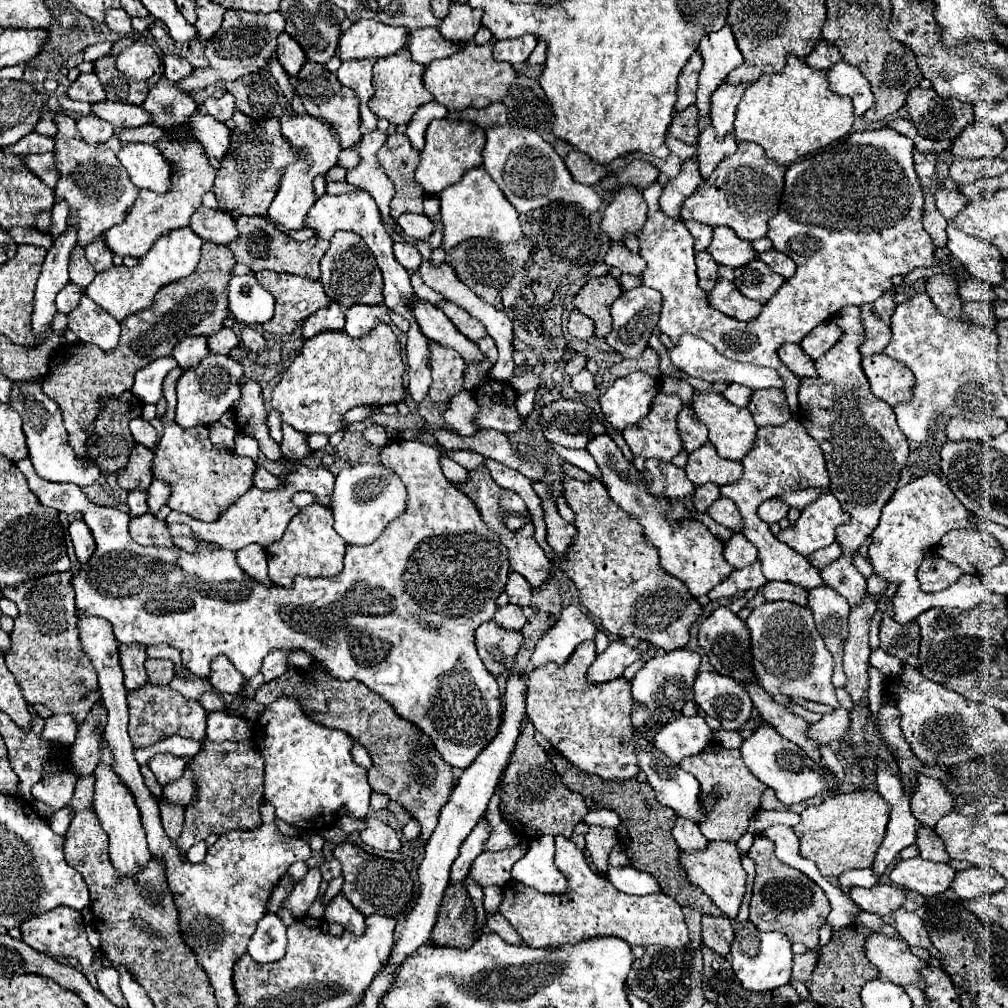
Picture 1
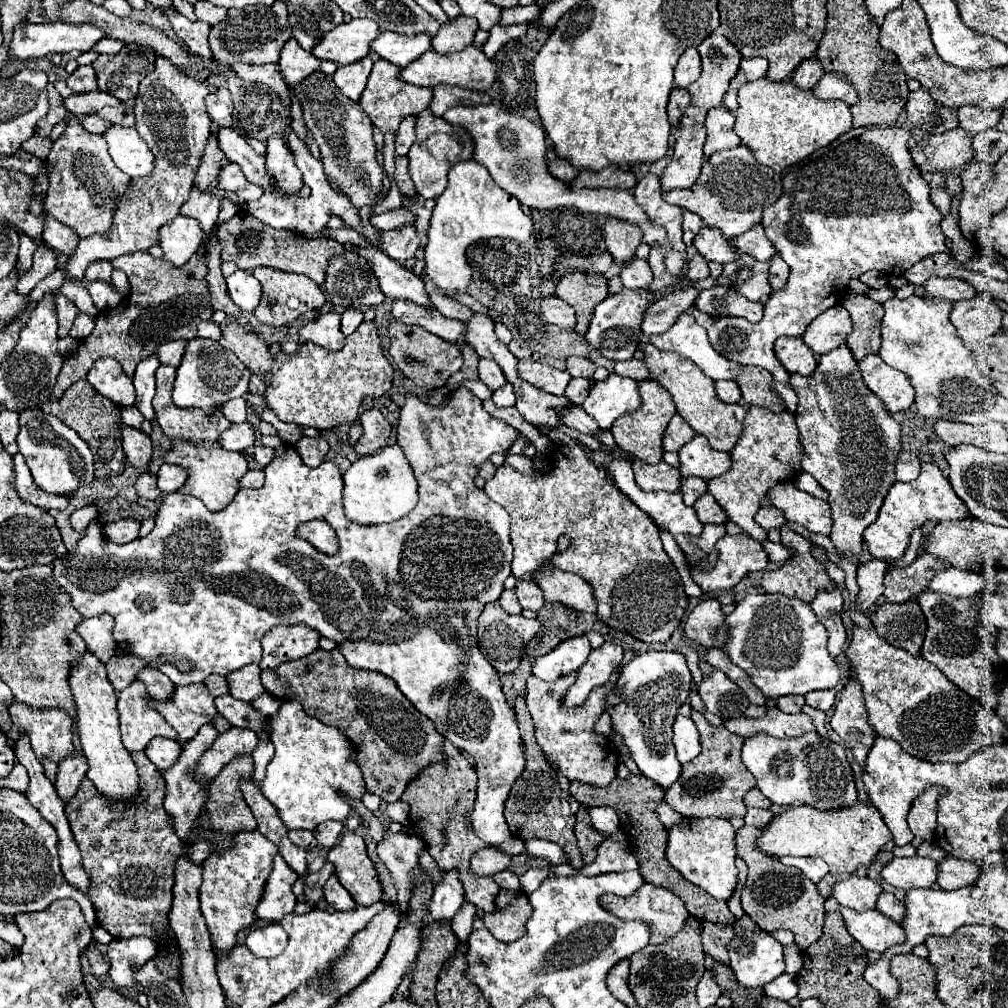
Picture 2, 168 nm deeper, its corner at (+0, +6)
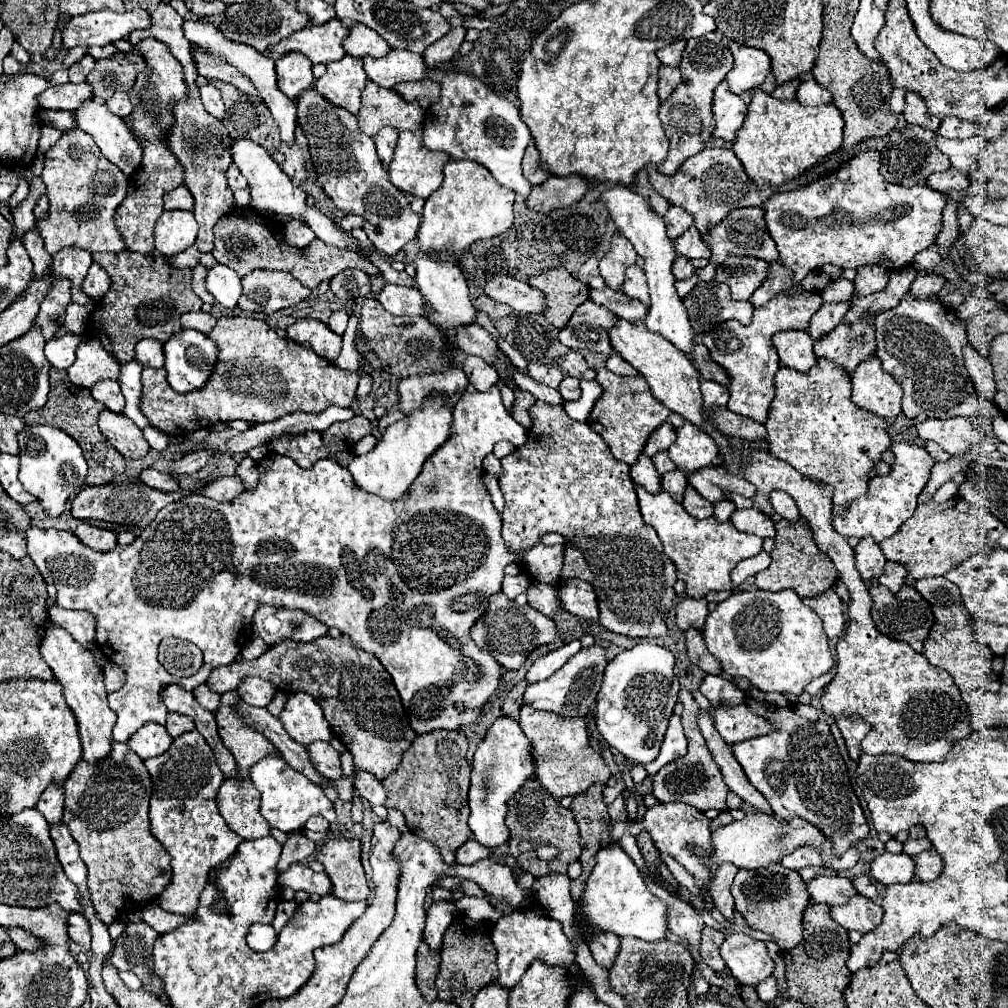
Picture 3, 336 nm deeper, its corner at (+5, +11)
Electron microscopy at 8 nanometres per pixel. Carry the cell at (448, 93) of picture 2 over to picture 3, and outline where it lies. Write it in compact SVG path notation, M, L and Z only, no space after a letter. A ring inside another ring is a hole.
M422 79L422 81L404 81L394 85L394 89L410 101L418 101L424 109L428 109L430 105L434 105L440 99L442 93L442 85L438 81L432 79Z

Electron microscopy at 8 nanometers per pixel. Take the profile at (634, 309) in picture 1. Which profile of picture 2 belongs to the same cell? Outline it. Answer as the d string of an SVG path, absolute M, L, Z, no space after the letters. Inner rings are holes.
M623 288L623 292L607 296L593 310L593 316L591 316L591 322L589 322L589 330L583 336L585 342L591 348L599 350L605 358L629 360L635 354L637 344L643 340L641 338L641 318L643 318L645 306L647 306L647 292L645 290Z

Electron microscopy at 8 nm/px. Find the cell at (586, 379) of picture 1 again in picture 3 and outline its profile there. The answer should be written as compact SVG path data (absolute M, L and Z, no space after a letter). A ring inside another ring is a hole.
M570 375L564 377L562 383L560 383L560 387L558 387L558 391L560 391L560 395L562 395L566 401L578 399L578 397L580 397L580 379L570 377Z

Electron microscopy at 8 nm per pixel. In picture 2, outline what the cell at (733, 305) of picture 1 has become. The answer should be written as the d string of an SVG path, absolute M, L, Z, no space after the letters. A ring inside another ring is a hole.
M713 286L709 290L703 290L695 302L699 312L705 312L713 318L721 316L743 316L749 322L759 322L763 316L763 304L761 302L749 302L739 292Z

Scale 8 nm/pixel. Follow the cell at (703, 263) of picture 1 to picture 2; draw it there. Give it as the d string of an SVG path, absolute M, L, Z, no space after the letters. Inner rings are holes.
M691 254L691 258L687 260L687 270L685 270L685 278L687 280L705 280L709 276L709 268L707 268L707 260L701 258L701 254Z

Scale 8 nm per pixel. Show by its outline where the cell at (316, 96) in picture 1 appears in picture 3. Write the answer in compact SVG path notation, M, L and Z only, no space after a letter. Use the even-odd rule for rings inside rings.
M316 87L304 89L298 95L296 105L298 125L308 139L312 161L316 165L314 169L322 189L340 211L364 215L366 225L362 229L366 231L370 243L386 257L394 257L408 241L416 237L420 217L412 211L408 197L388 181L388 171L382 167L376 155L372 137L360 131L356 115L330 103L316 91Z

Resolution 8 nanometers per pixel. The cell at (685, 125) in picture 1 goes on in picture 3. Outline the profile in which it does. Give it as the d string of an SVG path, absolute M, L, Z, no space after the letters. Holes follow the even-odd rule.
M662 65L660 67L660 81L658 81L658 97L662 103L668 101L668 97L674 93L678 83L680 83L680 71Z

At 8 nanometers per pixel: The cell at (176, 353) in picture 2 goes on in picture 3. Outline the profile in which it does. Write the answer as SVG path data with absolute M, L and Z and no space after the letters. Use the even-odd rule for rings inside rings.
M142 339L136 345L136 361L144 367L164 367L164 343L156 339Z

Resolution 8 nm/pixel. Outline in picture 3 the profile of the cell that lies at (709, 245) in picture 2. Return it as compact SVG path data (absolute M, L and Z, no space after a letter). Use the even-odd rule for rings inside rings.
M694 225L682 237L676 239L676 251L678 255L684 255L688 259L710 259L710 247L704 243L702 235Z

